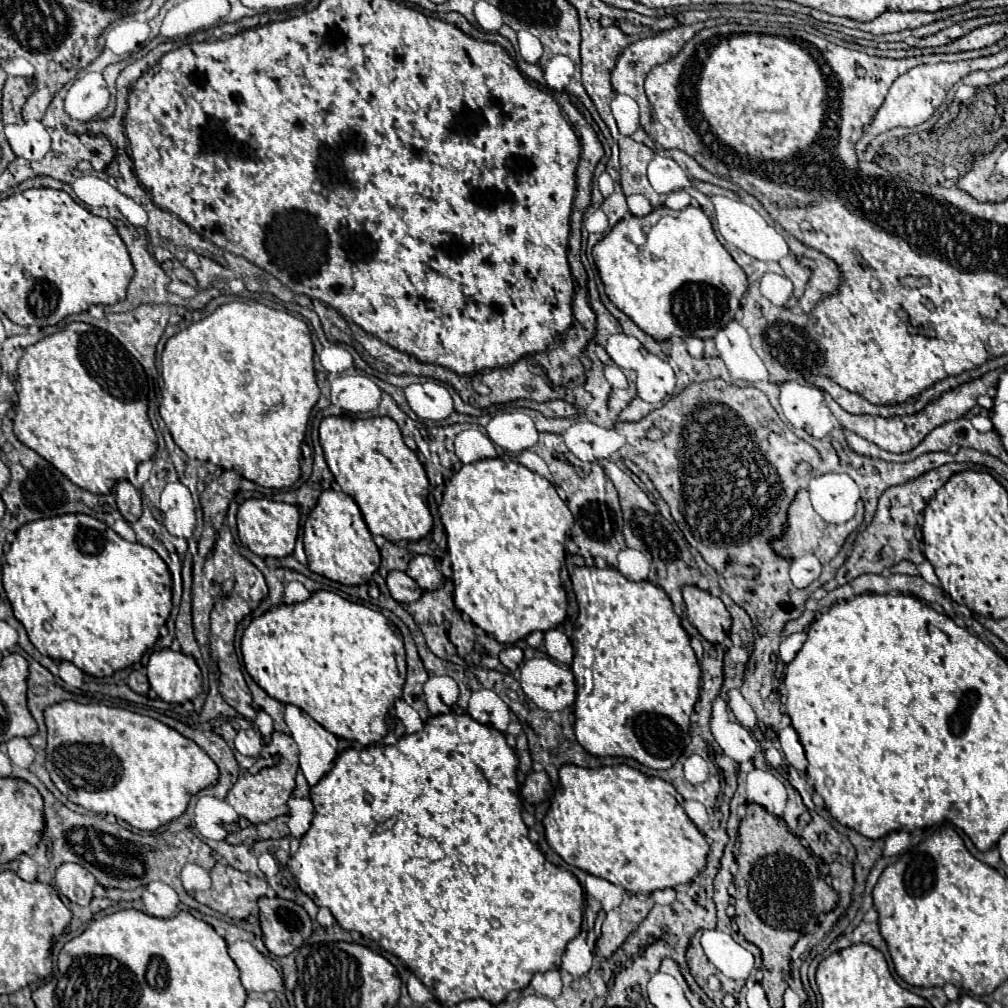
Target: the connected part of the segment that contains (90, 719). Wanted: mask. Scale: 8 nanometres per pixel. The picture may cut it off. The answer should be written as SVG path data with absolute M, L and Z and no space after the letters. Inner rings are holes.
M62 701L48 707L44 717L48 727L46 771L60 793L92 813L112 813L140 831L154 831L180 817L186 811L188 801L202 789L216 785L216 779L220 777L216 763L204 749L152 717L99 702L90 705L74 701Z

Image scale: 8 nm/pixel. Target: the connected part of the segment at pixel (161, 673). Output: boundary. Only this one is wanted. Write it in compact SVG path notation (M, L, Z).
M162 649L150 655L148 681L166 703L184 703L202 691L202 673L196 661L182 651Z

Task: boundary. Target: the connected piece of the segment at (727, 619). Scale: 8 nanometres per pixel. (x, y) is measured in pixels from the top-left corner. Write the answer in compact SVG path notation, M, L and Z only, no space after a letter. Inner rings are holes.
M694 585L682 589L688 621L698 629L698 633L710 643L724 643L732 625L732 617L724 607L722 599L702 591Z

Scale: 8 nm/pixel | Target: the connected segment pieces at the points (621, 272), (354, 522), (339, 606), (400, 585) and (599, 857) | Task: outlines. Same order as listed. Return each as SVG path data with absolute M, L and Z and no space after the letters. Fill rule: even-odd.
M662 207L644 217L632 215L630 219L622 219L594 245L592 255L608 299L654 339L670 339L674 335L712 339L724 323L734 319L740 299L748 291L744 269L720 245L710 219L700 207L686 207L682 211Z
M328 489L320 495L316 507L310 511L304 523L302 543L308 557L308 567L314 573L342 585L368 583L380 565L380 551L372 541L372 533L368 531L356 501L344 491Z
M316 591L308 601L294 603L294 605L280 605L278 609L266 611L258 619L254 619L242 635L242 657L244 657L244 665L246 665L246 671L250 673L250 677L270 697L274 697L282 703L292 703L292 705L300 707L302 711L306 711L314 721L318 721L324 729L328 729L336 737L342 737L342 739L348 739L348 741L358 741L364 747L370 745L370 743L380 741L388 733L388 715L392 713L394 699L402 697L402 685L406 681L406 653L404 653L404 643L402 643L400 631L394 629L392 623L380 611L374 611L374 609L370 609L366 605L360 605L360 603L346 601L340 595L330 593L330 591Z
M390 571L386 577L386 585L390 589L390 595L398 603L414 603L422 595L418 583L412 577L408 577L404 571Z
M564 765L560 789L542 822L548 845L568 865L636 895L650 895L656 889L692 881L704 871L710 851L704 833L676 801L676 789L628 765L598 769Z

